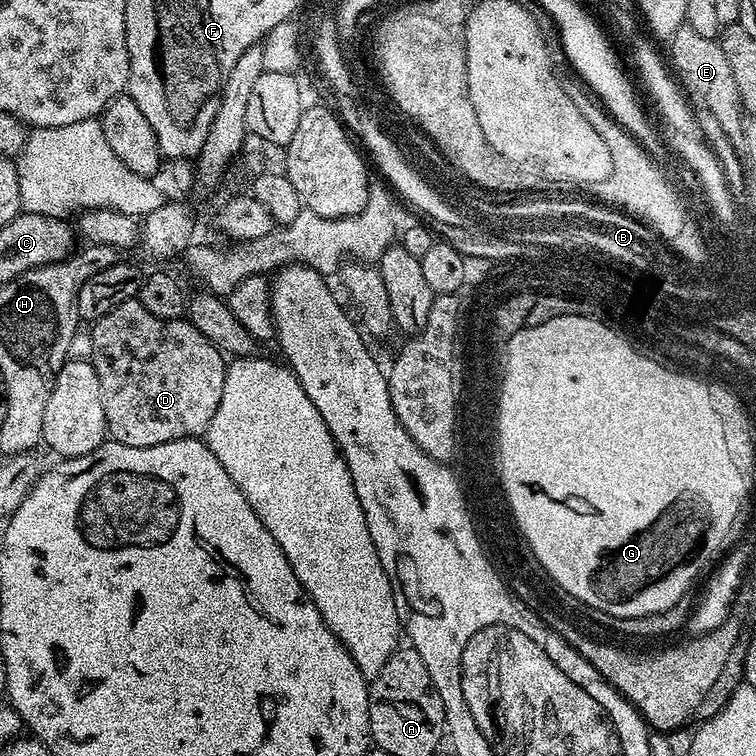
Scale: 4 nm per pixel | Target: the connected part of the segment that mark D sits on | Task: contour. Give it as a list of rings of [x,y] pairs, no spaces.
[[[133,298],[122,302],[118,306],[114,306],[103,318],[95,321],[91,328],[92,353],[90,353],[90,359],[94,370],[98,374],[98,386],[102,386],[102,410],[106,413],[107,435],[111,439],[117,440],[119,444],[125,444],[126,446],[145,448],[146,446],[158,446],[162,442],[181,440],[186,436],[200,438],[207,433],[210,426],[210,418],[214,418],[214,410],[218,410],[218,402],[222,402],[226,356],[225,353],[220,352],[210,343],[206,338],[206,334],[202,334],[192,325],[191,320],[187,318],[163,320],[154,314],[150,314],[150,310],[146,310],[146,306],[142,306],[142,302],[138,298]]]

